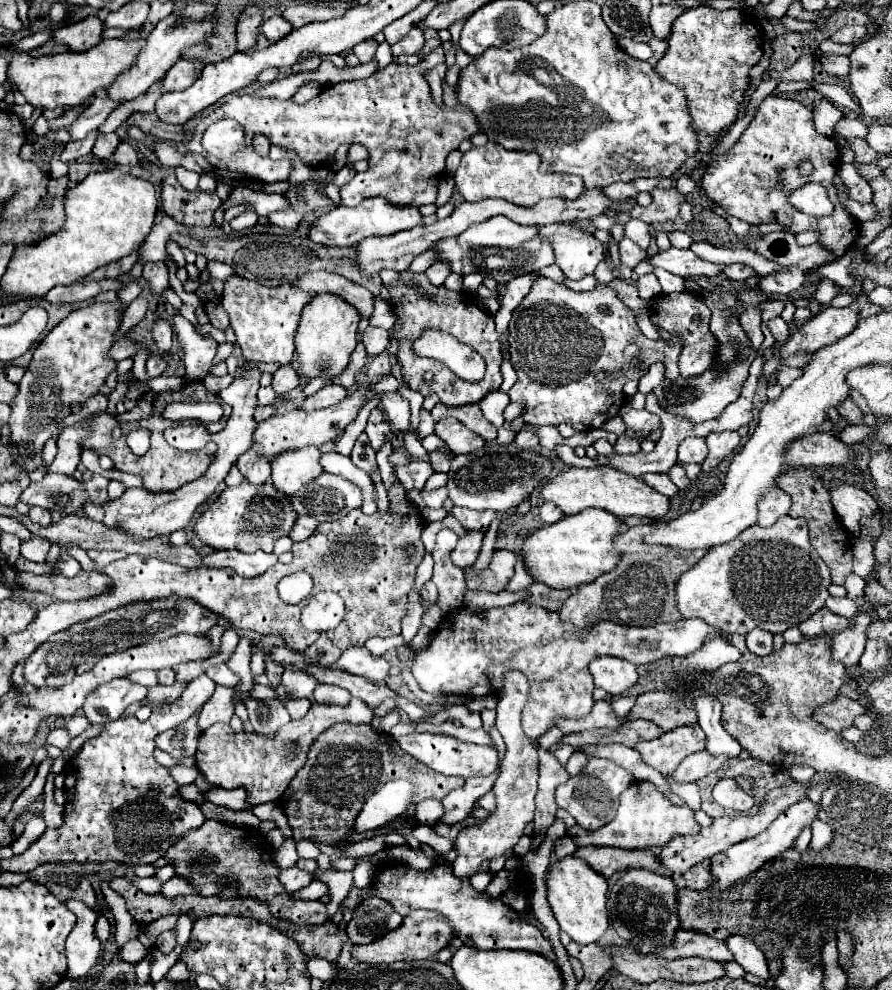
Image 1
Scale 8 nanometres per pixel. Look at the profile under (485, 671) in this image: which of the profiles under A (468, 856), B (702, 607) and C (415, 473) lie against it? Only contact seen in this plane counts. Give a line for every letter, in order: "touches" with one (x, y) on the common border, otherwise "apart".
A: touches (525, 704)
B: touches (708, 623)
C: apart

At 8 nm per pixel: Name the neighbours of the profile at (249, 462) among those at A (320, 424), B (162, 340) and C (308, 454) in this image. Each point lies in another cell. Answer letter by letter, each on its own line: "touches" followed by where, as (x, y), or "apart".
A: touches (261, 456)
B: apart
C: touches (270, 472)

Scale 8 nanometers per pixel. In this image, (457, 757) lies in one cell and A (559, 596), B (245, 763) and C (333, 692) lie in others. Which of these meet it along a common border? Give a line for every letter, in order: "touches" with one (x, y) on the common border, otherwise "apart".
A: apart
B: apart
C: apart

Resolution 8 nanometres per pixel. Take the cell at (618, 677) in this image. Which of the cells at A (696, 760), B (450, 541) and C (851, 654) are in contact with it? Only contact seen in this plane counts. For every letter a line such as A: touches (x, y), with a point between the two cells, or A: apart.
A: apart
B: apart
C: apart

